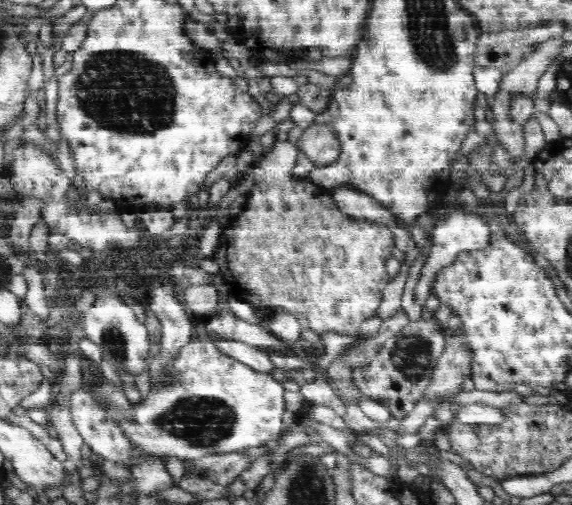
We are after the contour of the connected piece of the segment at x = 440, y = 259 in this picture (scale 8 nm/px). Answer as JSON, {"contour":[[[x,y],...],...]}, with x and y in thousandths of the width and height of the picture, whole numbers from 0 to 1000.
{"contour":[[[801,414],[794,422],[769,430],[766,440],[760,440],[760,451],[753,459],[753,495],[750,495],[747,515],[734,539],[733,556],[724,570],[727,598],[734,606],[743,602],[764,535],[785,527],[804,499],[841,495],[841,491],[853,489],[858,479],[862,453],[864,450],[851,438],[844,438],[844,430],[837,428],[837,424],[815,420],[813,416]]]}

